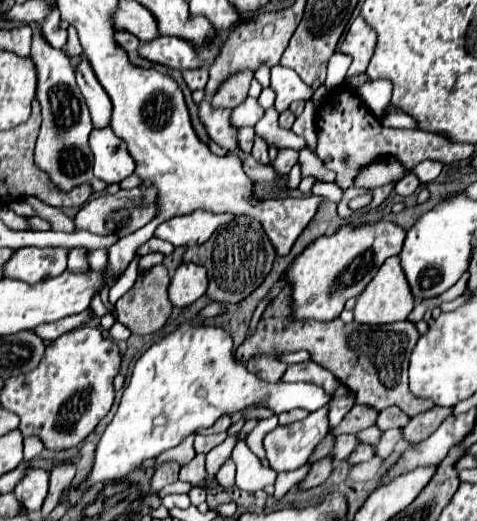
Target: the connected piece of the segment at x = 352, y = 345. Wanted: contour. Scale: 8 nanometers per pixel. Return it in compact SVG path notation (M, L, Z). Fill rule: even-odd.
M287 285L275 301L267 305L263 311L257 329L245 335L245 341L237 349L237 359L247 363L249 357L259 353L277 351L301 351L305 349L311 355L311 361L329 369L349 391L355 393L357 405L367 405L373 409L385 409L397 405L409 417L423 413L435 403L431 399L415 397L409 391L407 367L409 355L417 343L417 329L409 321L389 323L389 325L359 325L359 323L343 323L341 319L333 319L327 323L321 321L299 321L293 317L293 297L291 285Z

